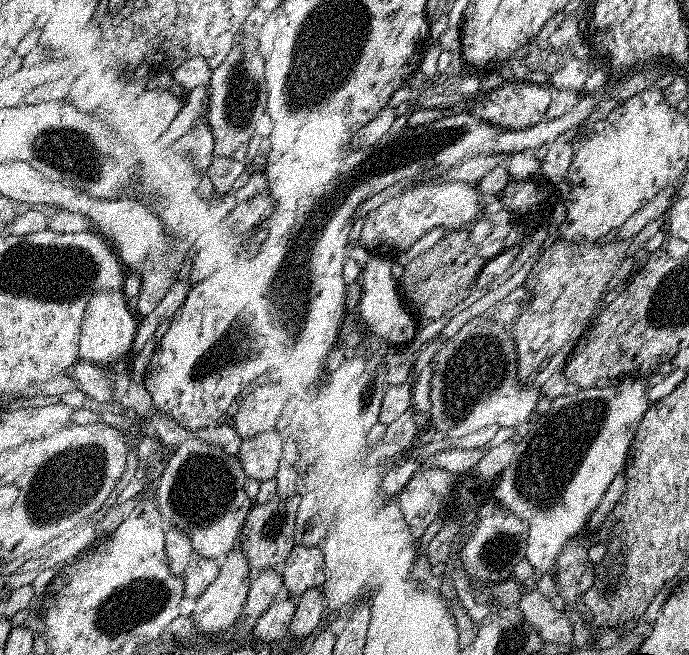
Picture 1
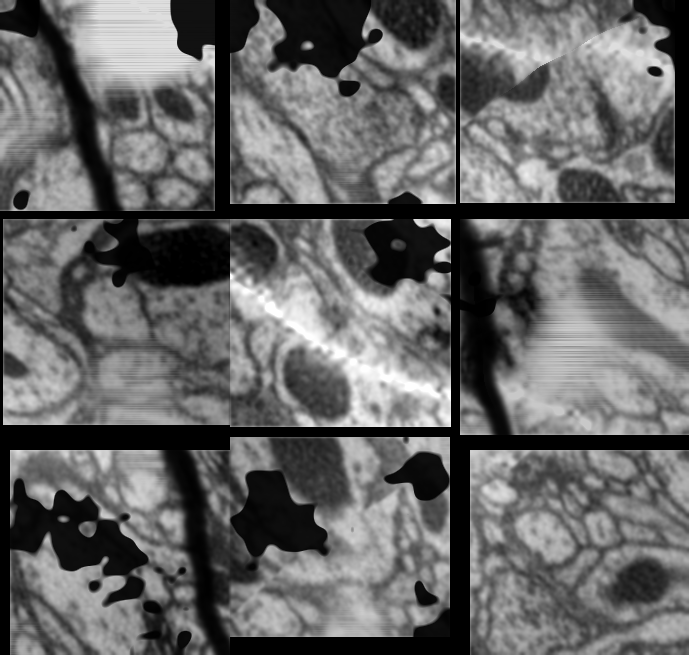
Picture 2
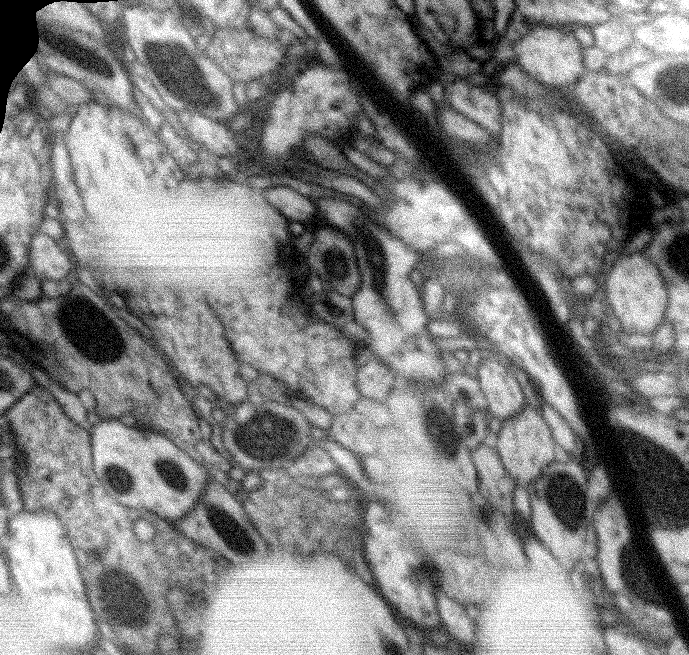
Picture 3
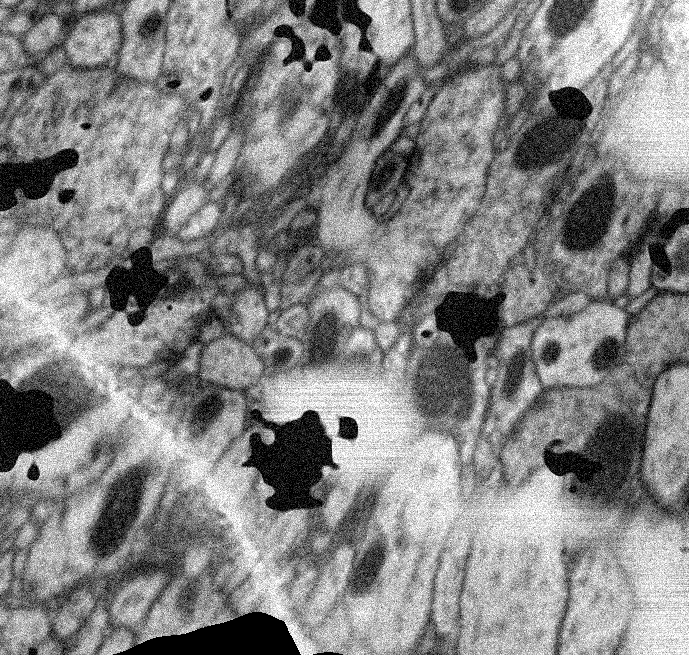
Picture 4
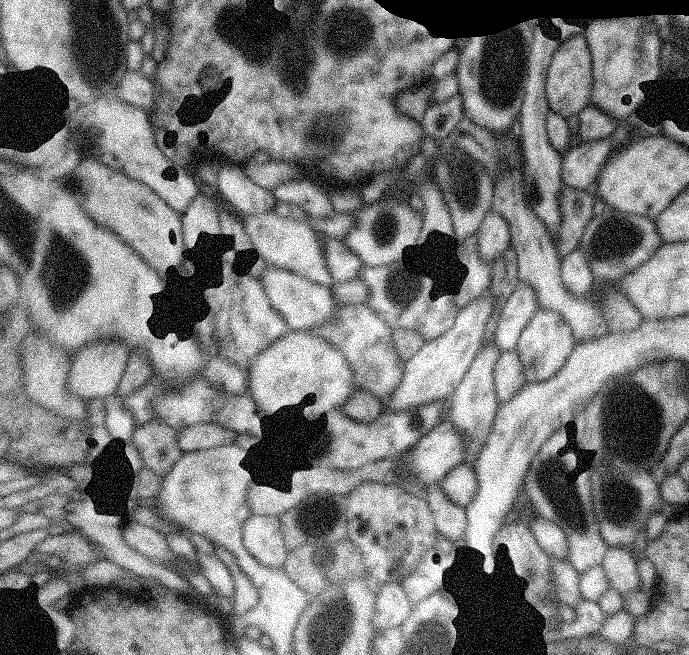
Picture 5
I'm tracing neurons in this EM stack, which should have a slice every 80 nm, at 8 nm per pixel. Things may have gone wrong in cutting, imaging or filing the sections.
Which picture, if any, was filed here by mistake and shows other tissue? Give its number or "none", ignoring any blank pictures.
5

